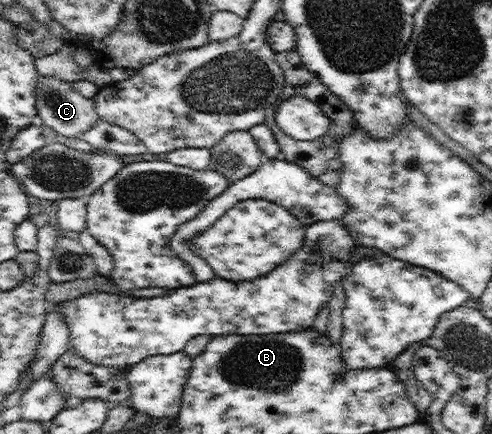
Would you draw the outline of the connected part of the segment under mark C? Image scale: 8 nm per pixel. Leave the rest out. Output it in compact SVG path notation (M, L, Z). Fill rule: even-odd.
M39 74L34 94L38 115L43 120L43 124L65 137L82 137L83 133L93 127L93 124L100 118L95 111L94 98L87 99L75 91L71 82Z

